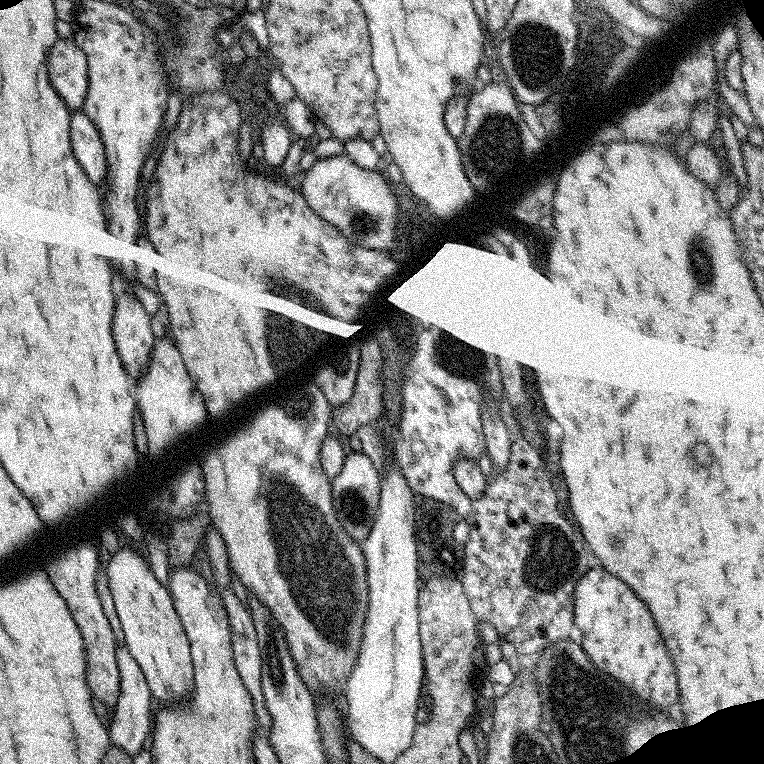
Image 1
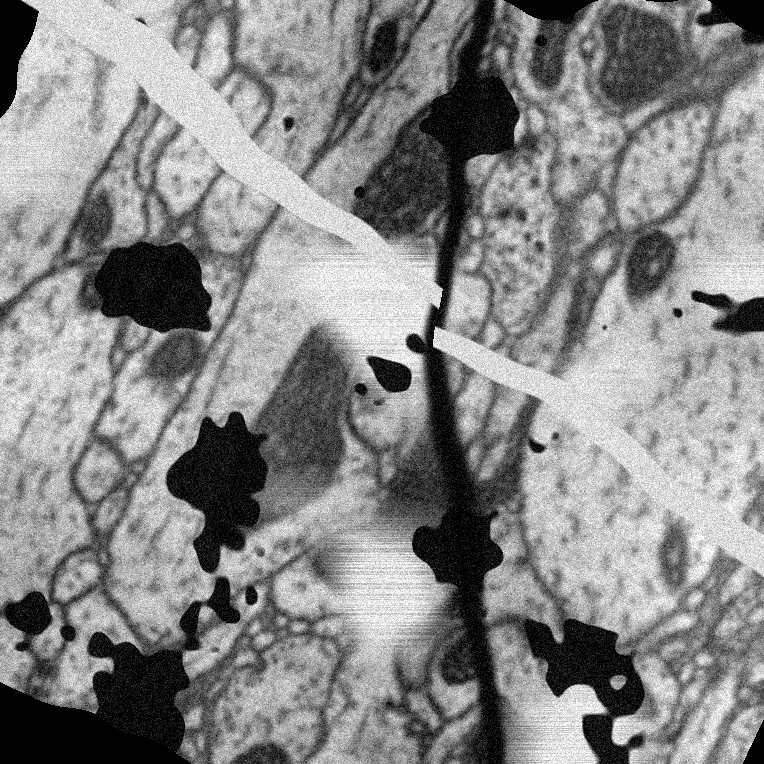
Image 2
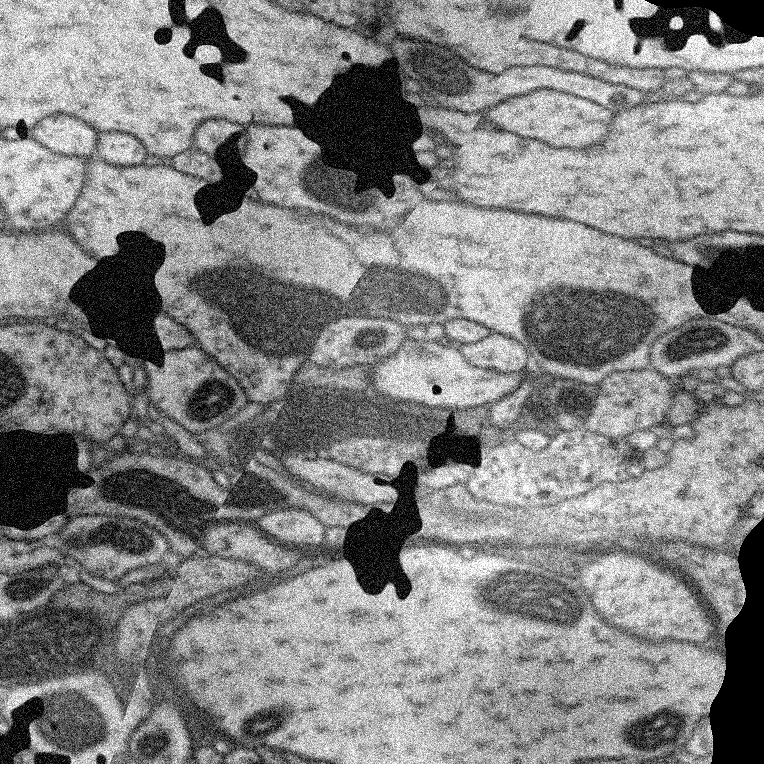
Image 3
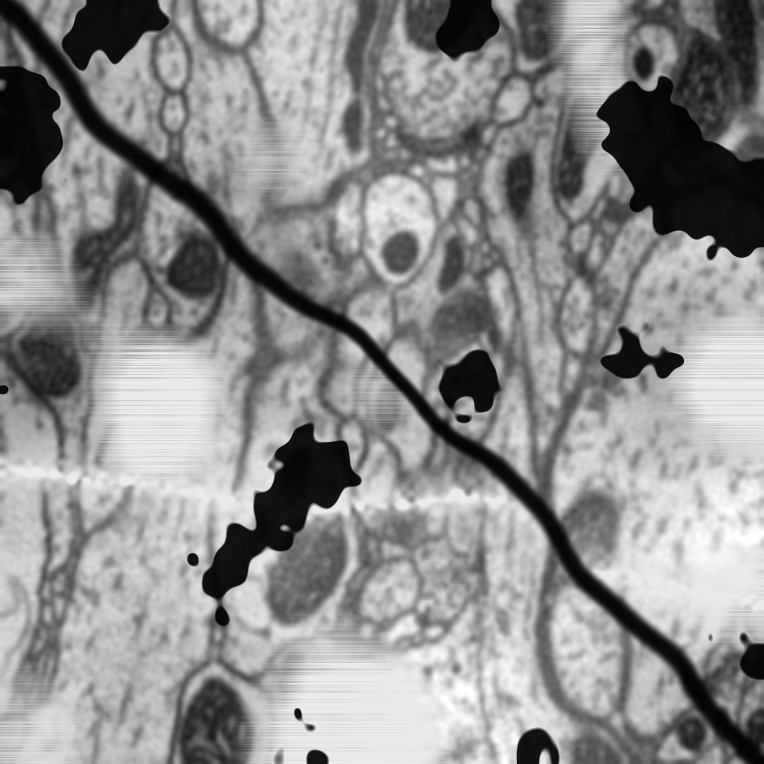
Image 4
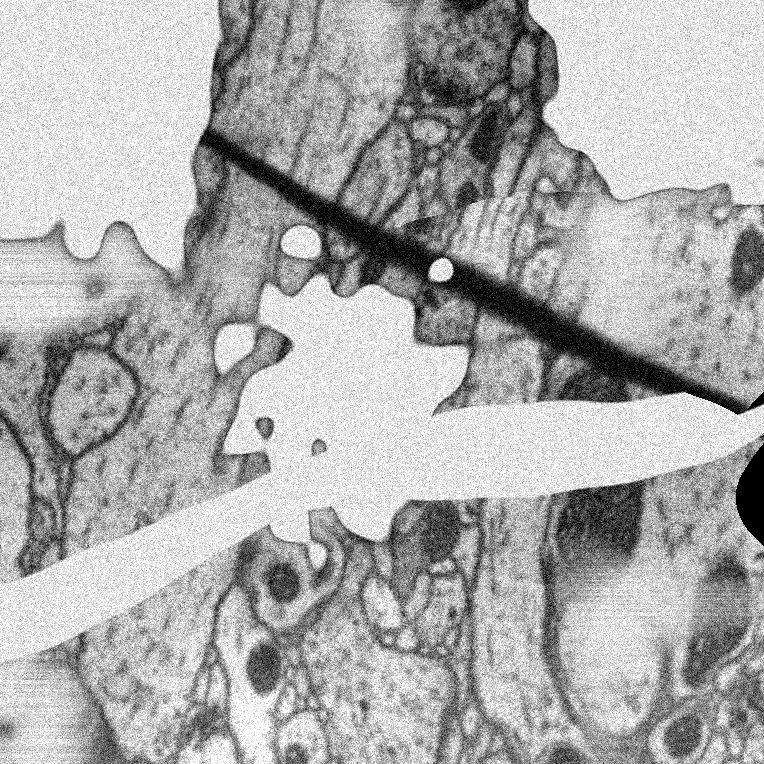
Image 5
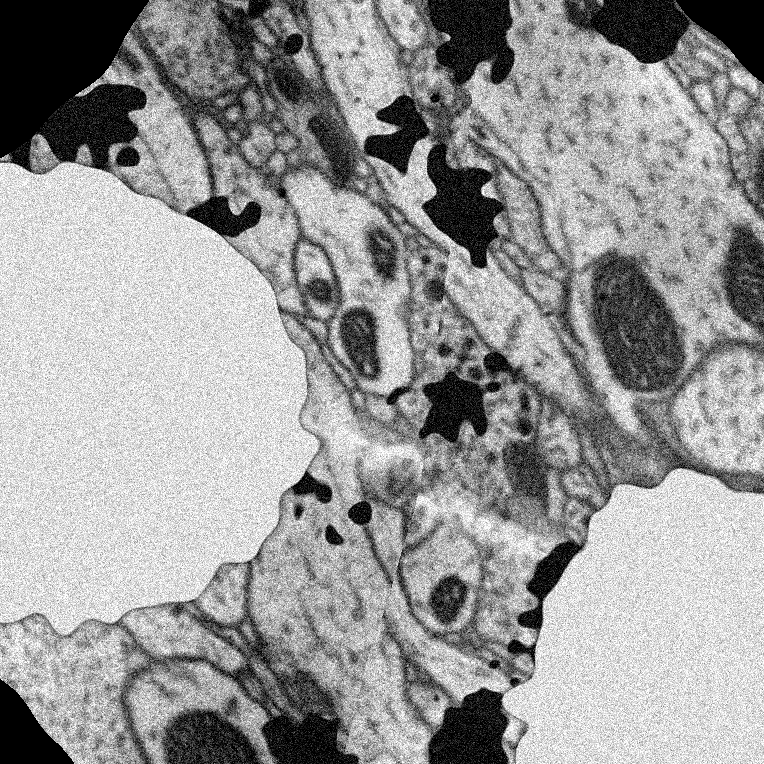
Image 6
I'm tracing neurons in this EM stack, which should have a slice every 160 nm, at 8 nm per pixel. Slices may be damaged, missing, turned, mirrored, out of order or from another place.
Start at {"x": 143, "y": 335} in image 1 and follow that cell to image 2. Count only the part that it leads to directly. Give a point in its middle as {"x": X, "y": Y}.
{"x": 98, "y": 472}

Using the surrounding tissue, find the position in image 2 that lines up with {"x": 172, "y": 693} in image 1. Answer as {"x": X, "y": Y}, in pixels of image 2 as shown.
{"x": 260, "y": 46}

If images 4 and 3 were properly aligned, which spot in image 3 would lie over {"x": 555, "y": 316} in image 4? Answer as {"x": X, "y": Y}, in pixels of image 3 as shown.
{"x": 282, "y": 517}

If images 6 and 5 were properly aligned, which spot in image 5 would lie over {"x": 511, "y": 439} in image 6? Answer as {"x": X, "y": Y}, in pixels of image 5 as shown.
{"x": 446, "y": 508}

